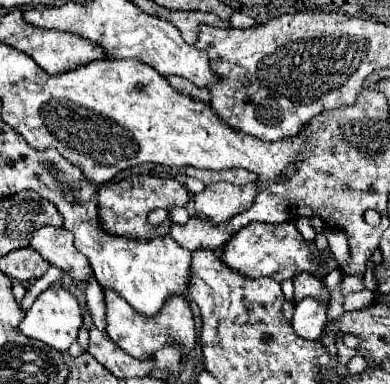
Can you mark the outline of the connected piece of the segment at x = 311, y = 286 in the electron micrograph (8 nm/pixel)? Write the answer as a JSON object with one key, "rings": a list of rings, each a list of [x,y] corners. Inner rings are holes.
{"rings":[[[302,272],[294,278],[294,302],[300,302],[306,296],[322,296],[324,300],[330,298],[326,286],[318,278]]]}

